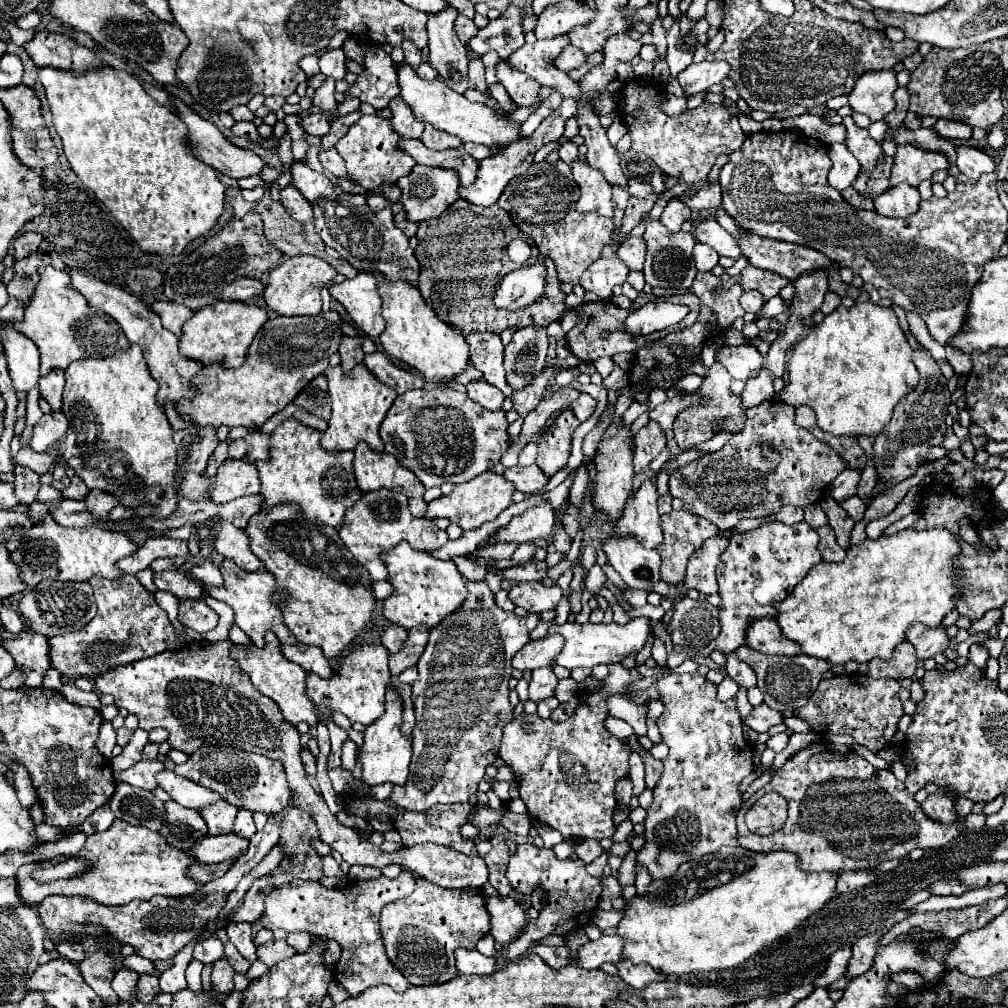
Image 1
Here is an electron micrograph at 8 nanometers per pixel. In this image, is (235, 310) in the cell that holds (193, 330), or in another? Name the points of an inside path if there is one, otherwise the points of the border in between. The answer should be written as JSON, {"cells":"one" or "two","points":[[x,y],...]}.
{"cells":"one","points":[[213,320]]}

